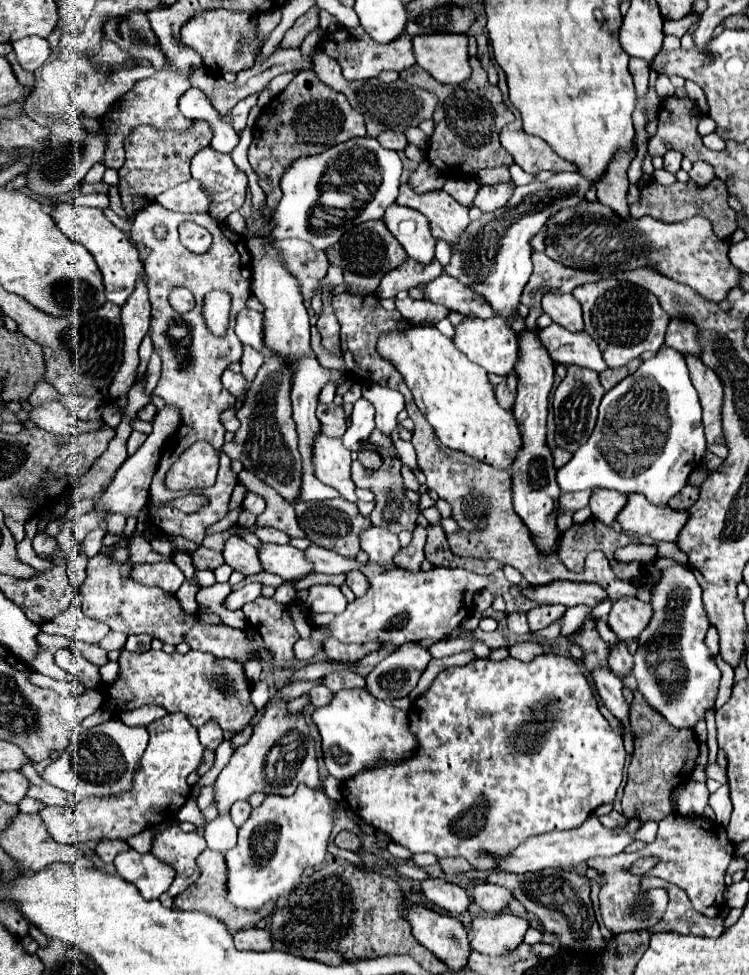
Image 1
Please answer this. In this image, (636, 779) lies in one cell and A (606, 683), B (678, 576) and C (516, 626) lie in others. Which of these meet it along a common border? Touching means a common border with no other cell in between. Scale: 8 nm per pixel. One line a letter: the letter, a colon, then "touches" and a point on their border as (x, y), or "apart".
A: touches (630, 729)
B: touches (660, 714)
C: apart

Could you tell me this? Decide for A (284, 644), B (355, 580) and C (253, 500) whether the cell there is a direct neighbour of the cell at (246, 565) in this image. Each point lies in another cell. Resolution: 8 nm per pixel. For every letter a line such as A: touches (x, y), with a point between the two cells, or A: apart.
A: apart
B: apart
C: apart

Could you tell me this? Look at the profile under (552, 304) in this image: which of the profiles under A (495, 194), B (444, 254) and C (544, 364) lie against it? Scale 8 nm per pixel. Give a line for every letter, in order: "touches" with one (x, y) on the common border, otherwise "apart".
A: apart
B: apart
C: apart

